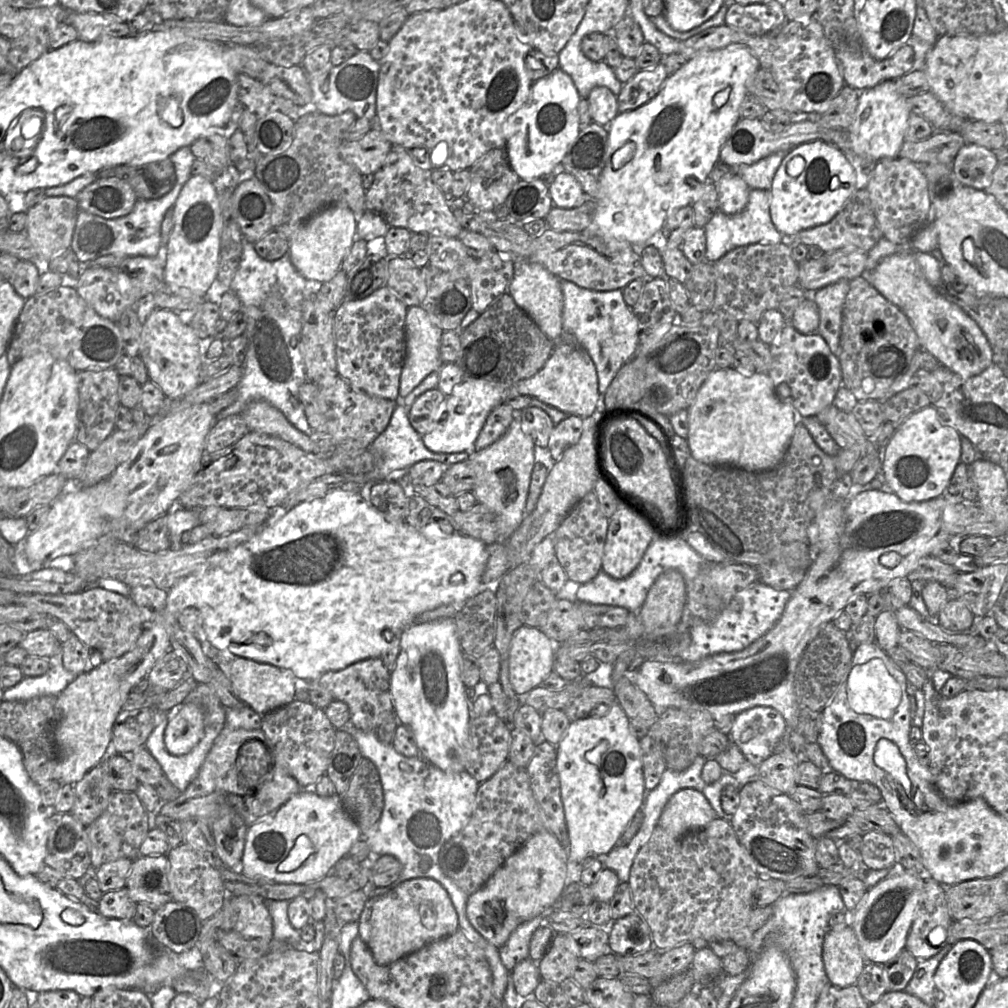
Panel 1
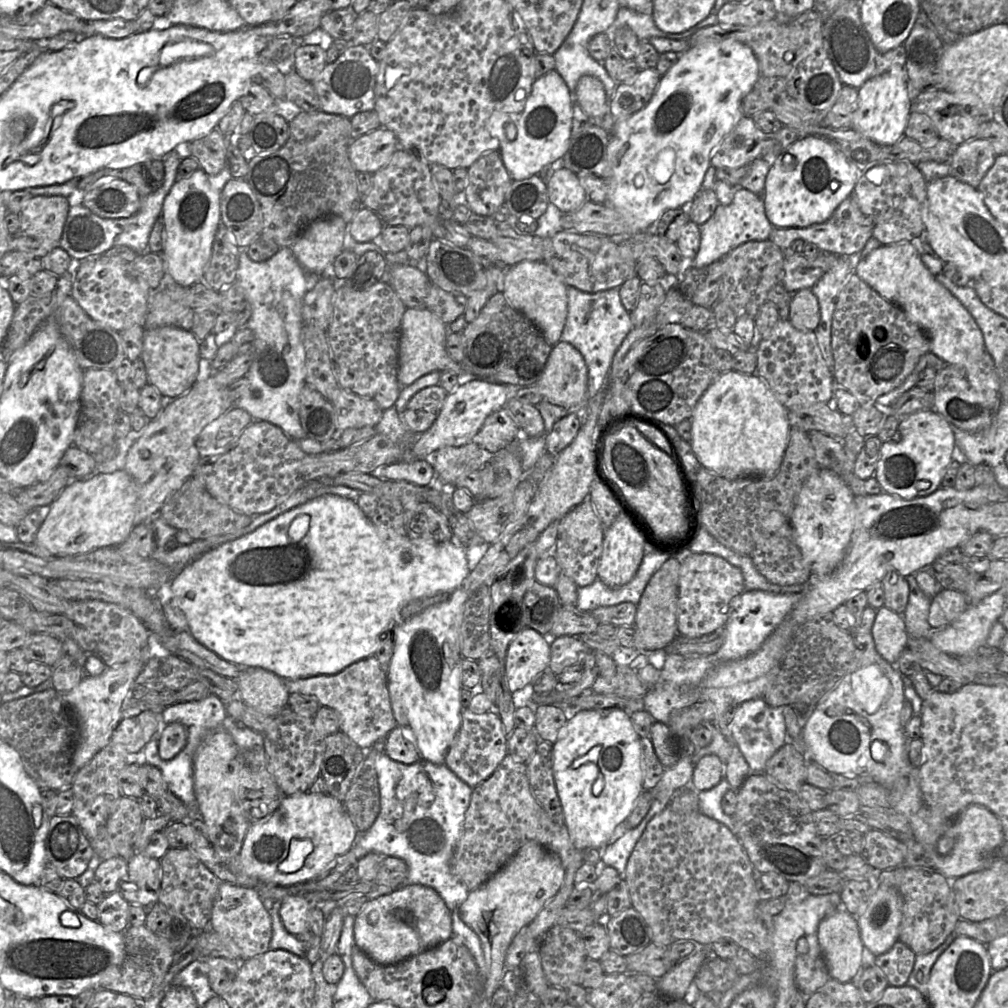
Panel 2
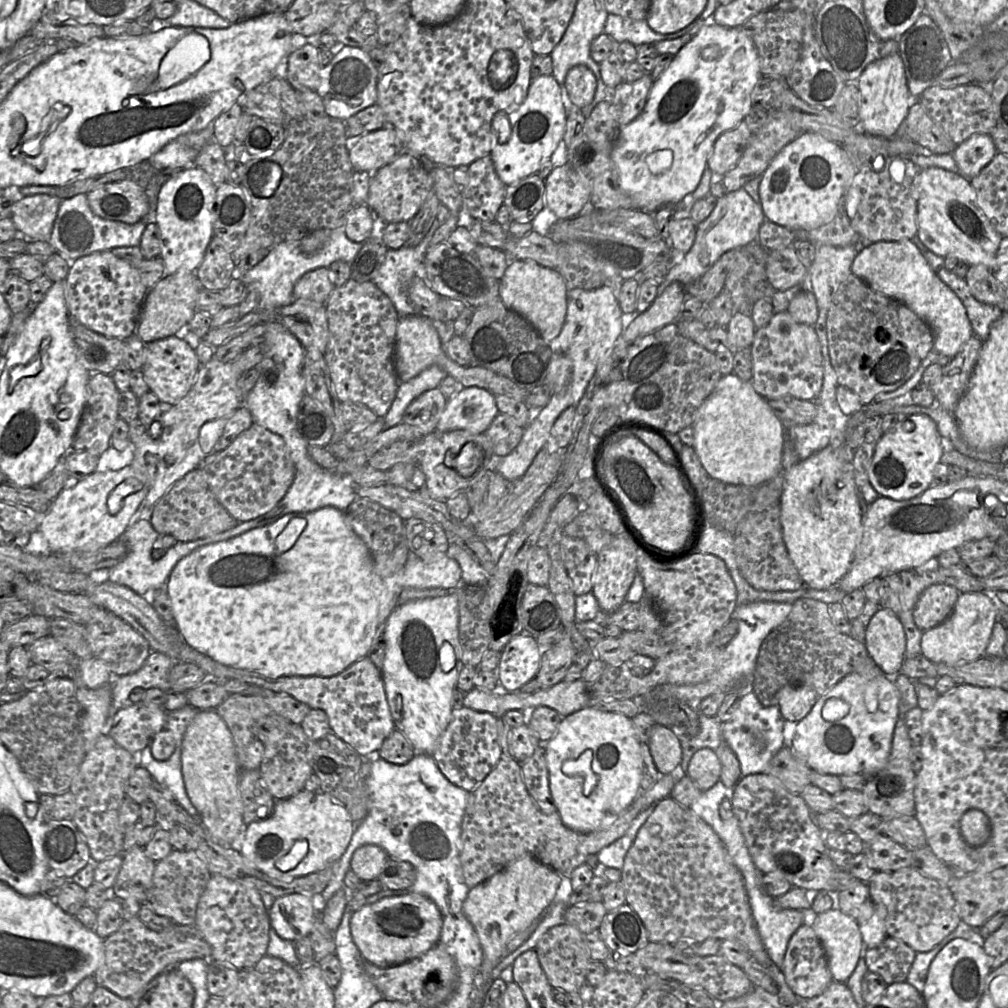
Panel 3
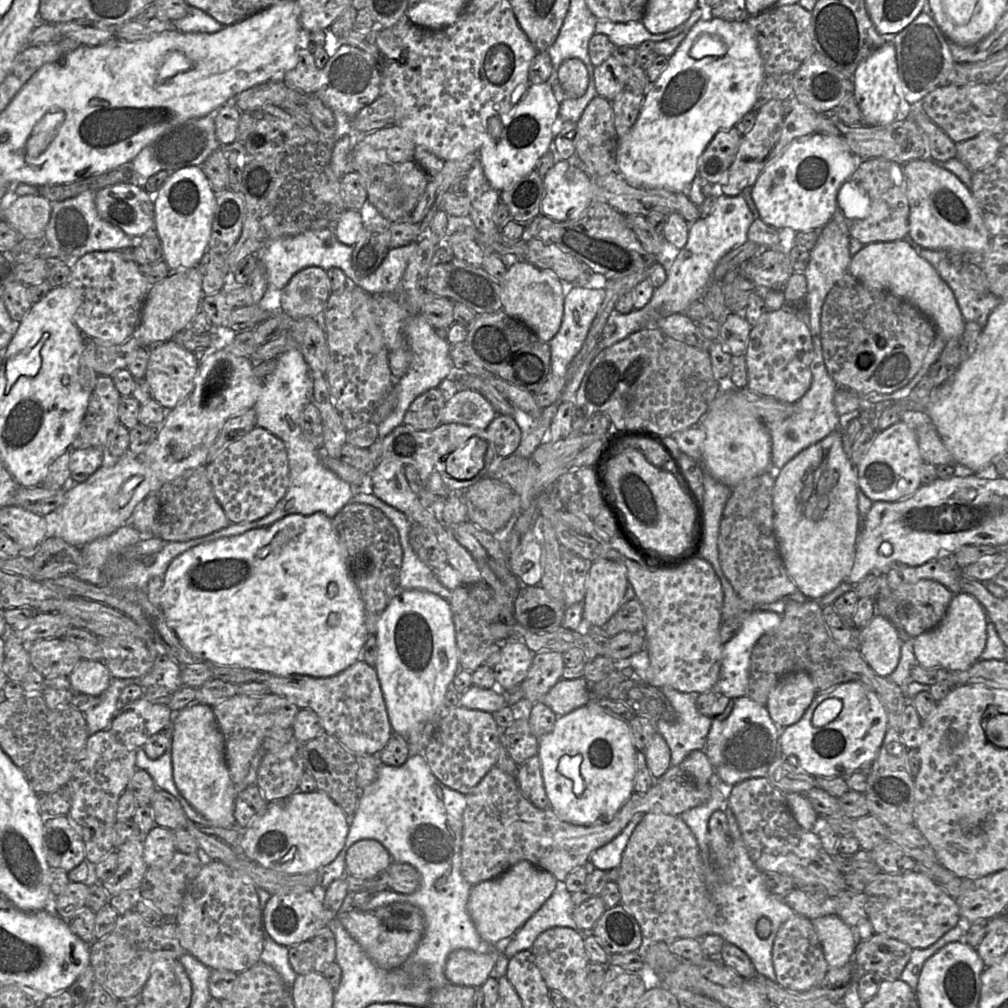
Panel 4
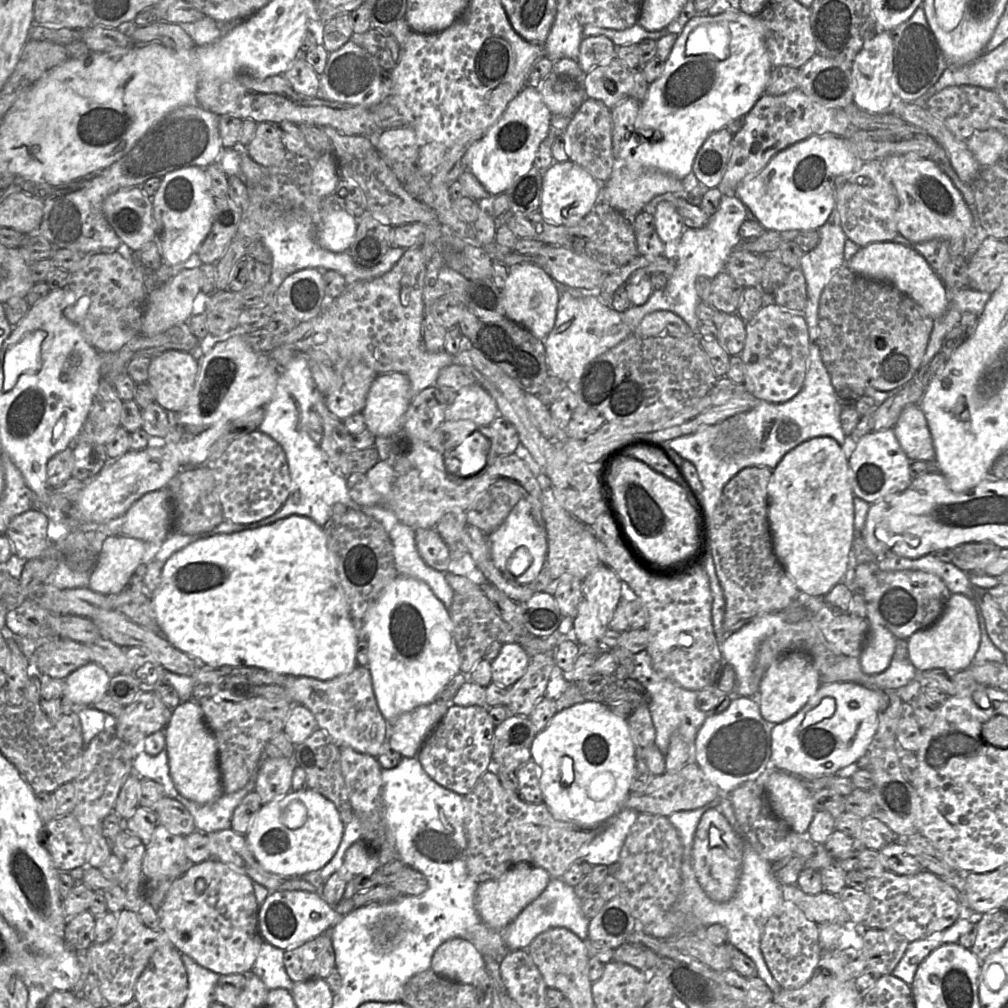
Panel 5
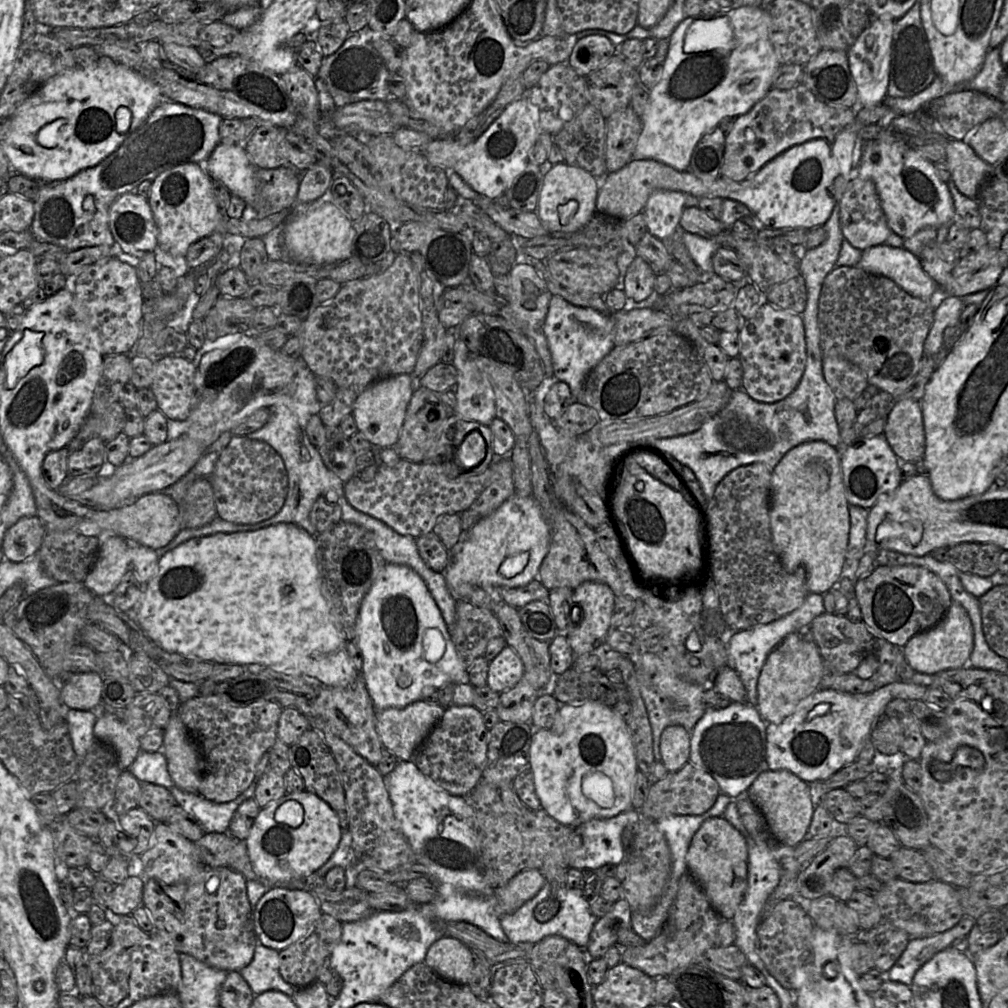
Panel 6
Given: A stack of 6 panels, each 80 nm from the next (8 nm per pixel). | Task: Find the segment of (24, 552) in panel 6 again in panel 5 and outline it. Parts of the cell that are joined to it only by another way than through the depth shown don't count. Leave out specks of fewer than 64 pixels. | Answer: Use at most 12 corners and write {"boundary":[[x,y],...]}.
{"boundary":[[38,508],[6,529],[13,555],[28,561],[50,545],[48,518]]}

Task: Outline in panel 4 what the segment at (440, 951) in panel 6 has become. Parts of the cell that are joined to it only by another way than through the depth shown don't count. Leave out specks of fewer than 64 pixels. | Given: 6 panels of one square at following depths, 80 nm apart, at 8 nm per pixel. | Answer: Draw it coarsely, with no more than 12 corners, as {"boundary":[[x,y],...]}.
{"boundary":[[510,938],[492,952],[453,951],[445,976],[477,989],[492,976]]}

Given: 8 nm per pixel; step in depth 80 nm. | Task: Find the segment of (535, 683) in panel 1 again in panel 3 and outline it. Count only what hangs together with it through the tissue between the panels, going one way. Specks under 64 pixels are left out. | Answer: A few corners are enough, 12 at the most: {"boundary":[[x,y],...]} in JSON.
{"boundary":[[522,632],[500,653],[499,690],[517,692],[536,677],[541,648]]}

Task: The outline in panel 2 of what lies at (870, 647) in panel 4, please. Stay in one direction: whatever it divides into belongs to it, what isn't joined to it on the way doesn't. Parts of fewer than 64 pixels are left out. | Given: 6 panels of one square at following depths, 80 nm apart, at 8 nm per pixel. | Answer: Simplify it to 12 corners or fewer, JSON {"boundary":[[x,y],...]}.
{"boundary":[[879,608],[871,634],[895,664],[909,637],[903,617]]}

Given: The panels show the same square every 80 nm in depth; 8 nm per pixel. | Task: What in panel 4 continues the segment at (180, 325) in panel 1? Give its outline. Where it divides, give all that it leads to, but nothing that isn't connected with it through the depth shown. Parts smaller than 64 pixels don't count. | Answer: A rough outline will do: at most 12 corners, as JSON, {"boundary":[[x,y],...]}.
{"boundary":[[173,339],[149,348],[145,379],[171,410],[193,391],[200,362]]}

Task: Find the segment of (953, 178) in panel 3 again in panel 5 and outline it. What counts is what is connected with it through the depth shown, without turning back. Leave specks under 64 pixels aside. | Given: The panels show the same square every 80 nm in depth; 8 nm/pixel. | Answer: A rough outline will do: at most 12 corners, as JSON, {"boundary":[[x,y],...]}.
{"boundary":[[914,154],[882,161],[912,243],[965,238],[973,216],[951,179]]}

